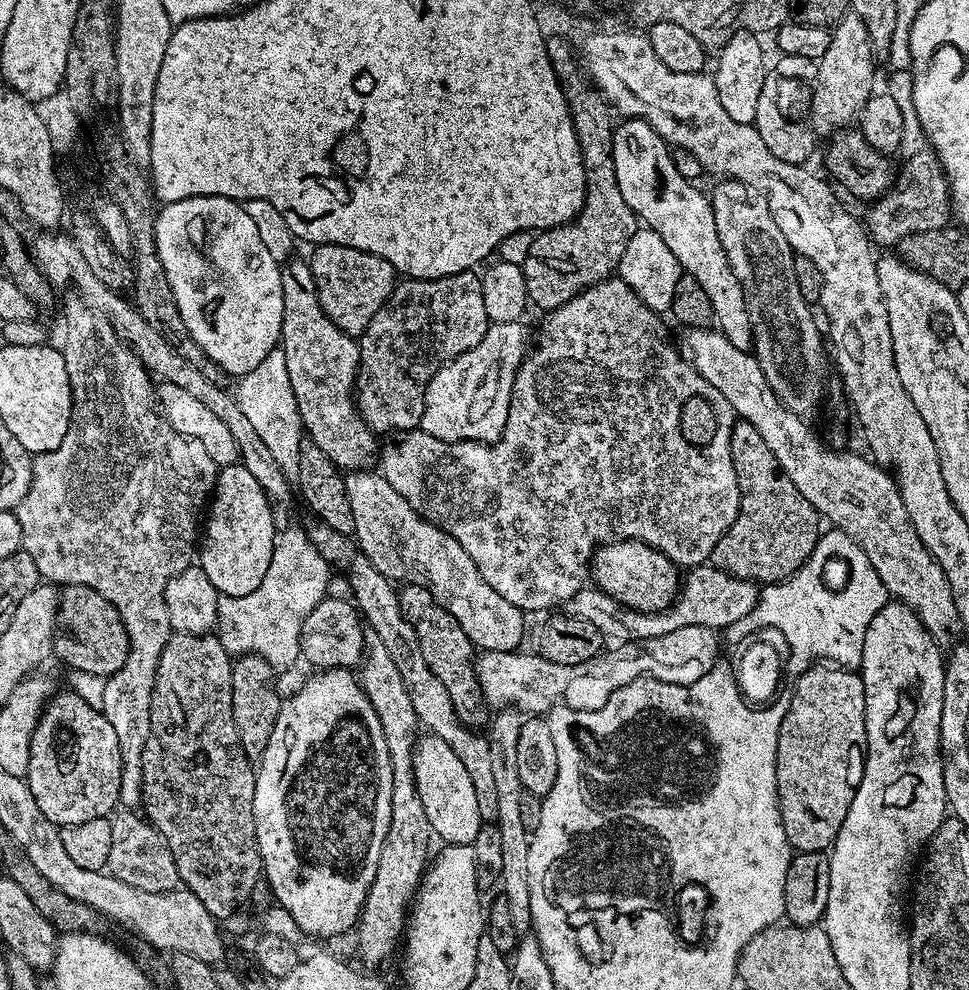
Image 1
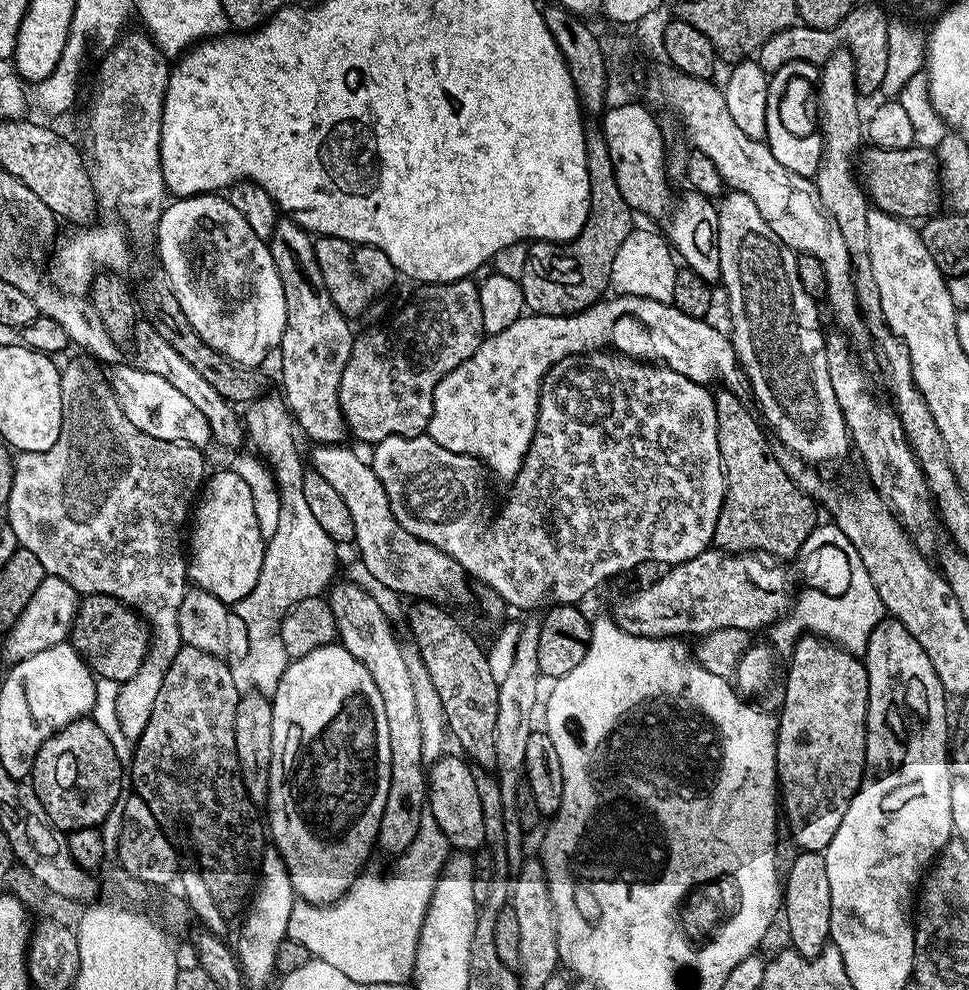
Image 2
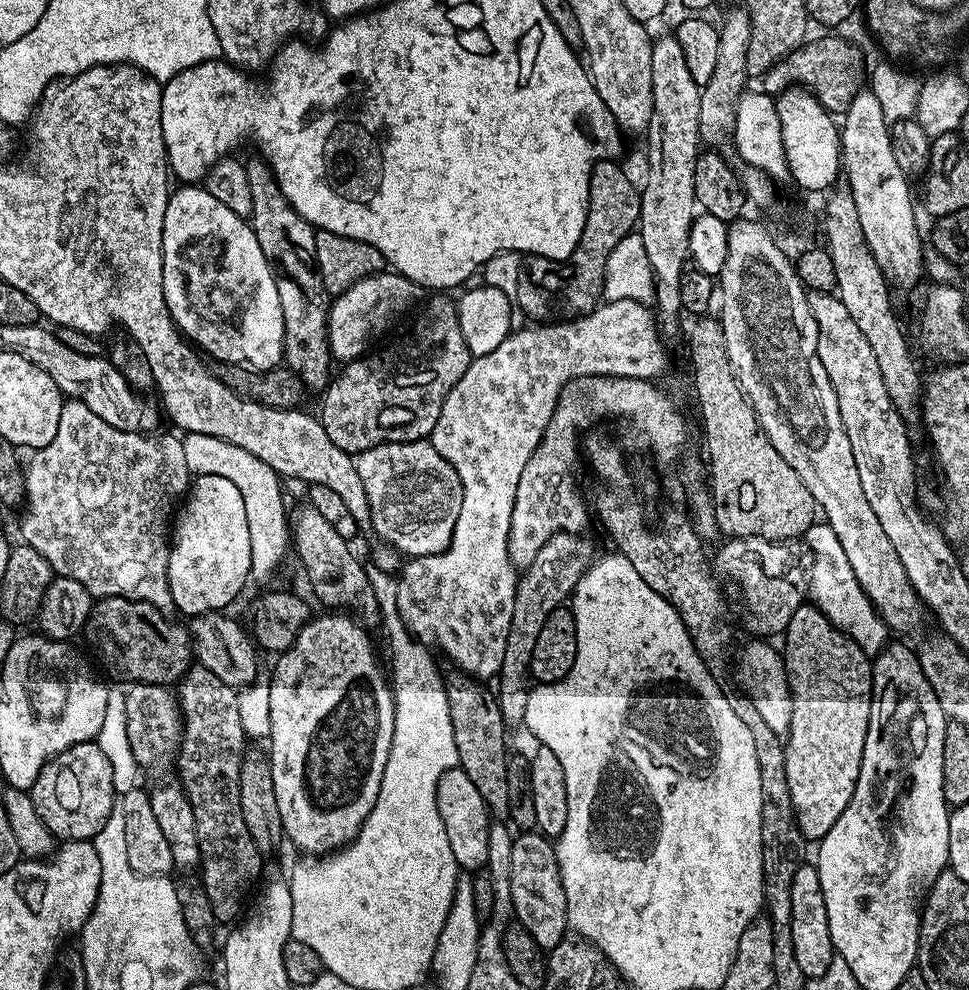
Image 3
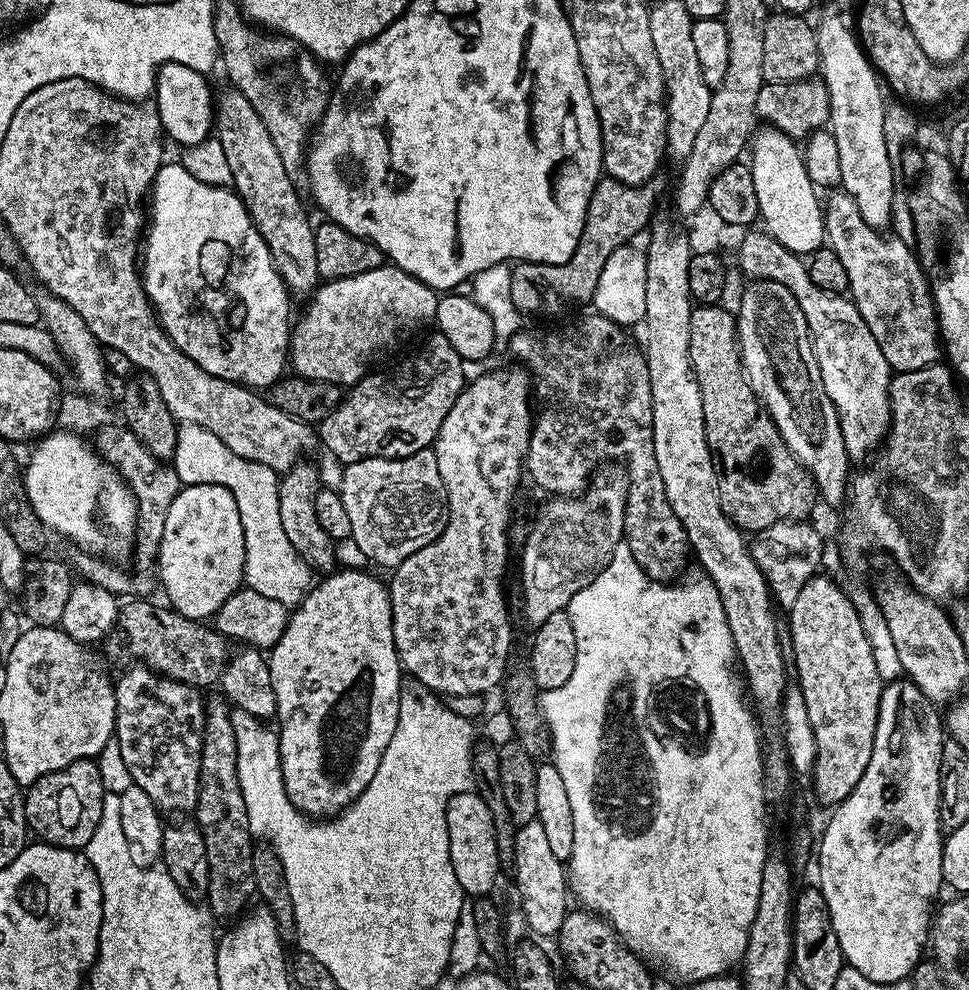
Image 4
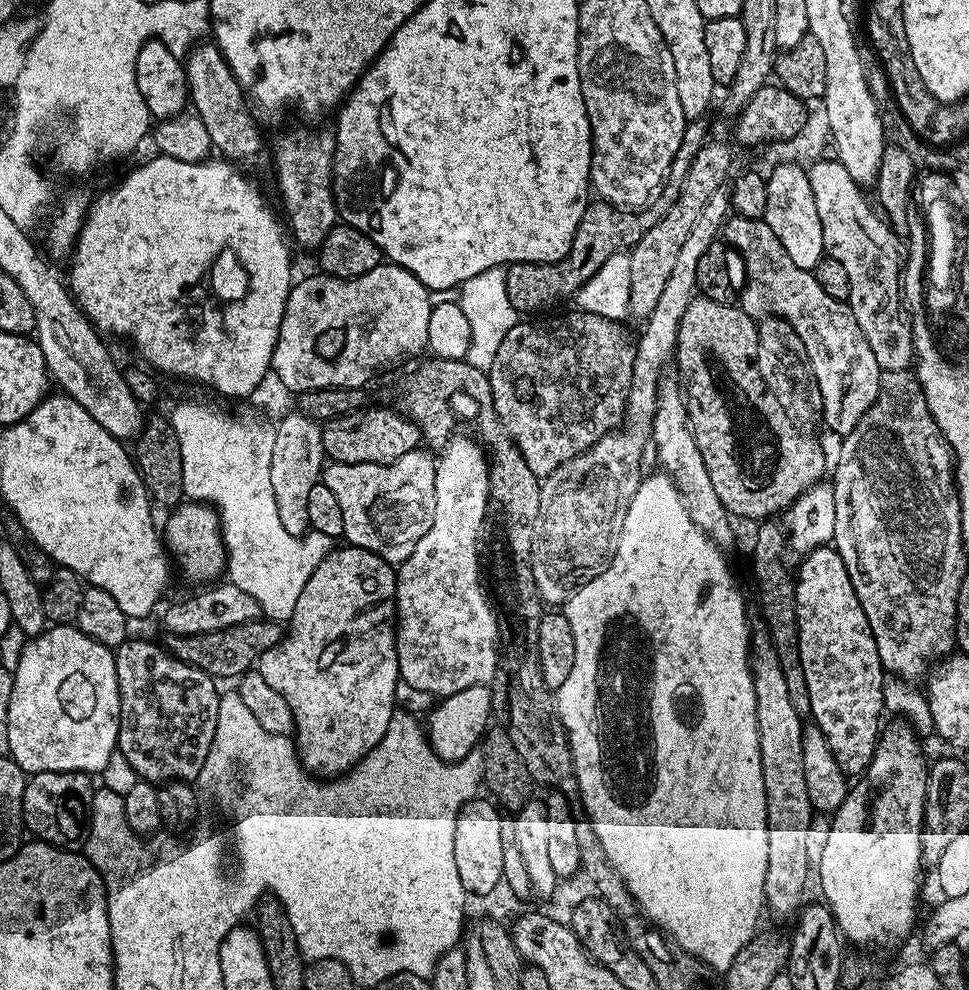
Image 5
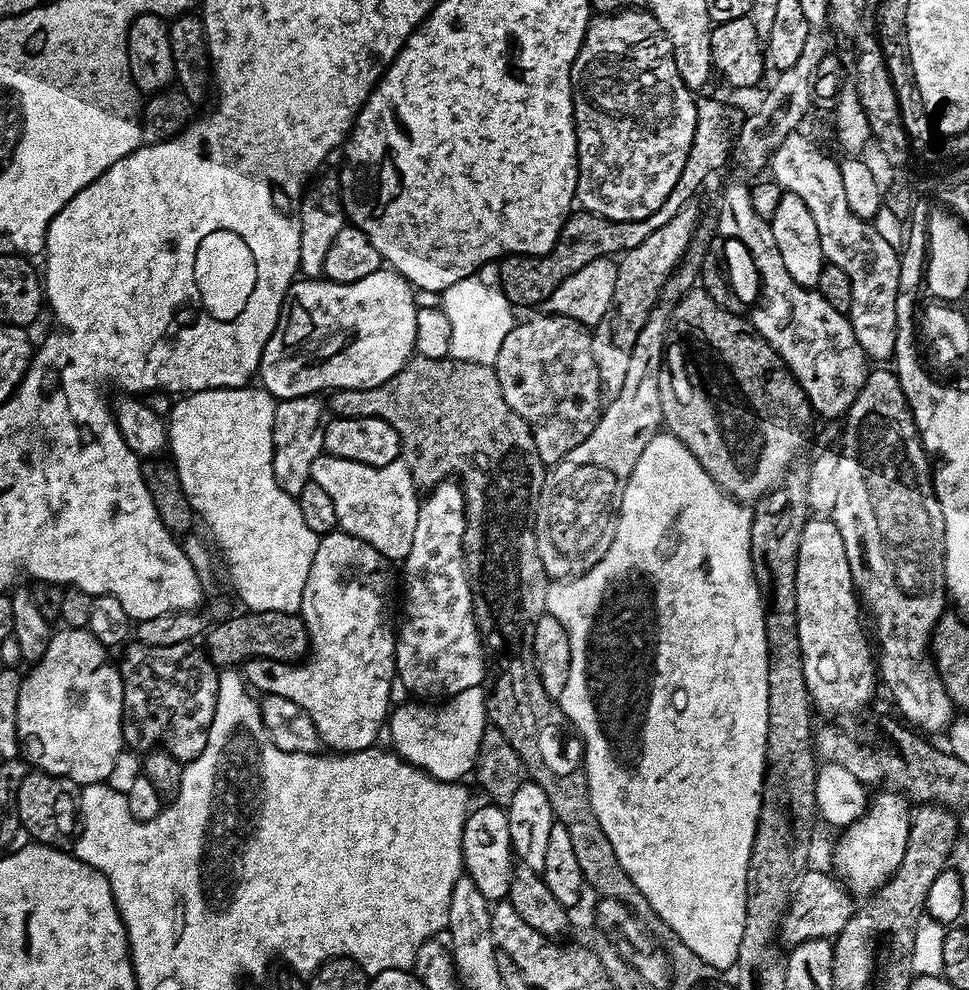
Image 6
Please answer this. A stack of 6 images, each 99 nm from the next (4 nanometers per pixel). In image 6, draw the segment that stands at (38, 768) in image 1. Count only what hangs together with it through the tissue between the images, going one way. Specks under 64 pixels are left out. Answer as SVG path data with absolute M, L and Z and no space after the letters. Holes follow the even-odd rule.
M32 770L18 786L16 813L20 816L20 828L33 841L53 846L68 846L73 843L82 823L80 810L81 785L64 776L51 776L49 772Z

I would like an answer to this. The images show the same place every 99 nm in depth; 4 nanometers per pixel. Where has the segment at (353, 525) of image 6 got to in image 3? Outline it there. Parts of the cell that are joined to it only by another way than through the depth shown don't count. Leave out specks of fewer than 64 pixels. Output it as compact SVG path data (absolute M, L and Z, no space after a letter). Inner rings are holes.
M431 439L379 444L359 453L355 461L358 478L362 478L366 490L371 531L376 531L387 547L408 558L447 552L458 510L462 510L464 487L454 466L434 450Z

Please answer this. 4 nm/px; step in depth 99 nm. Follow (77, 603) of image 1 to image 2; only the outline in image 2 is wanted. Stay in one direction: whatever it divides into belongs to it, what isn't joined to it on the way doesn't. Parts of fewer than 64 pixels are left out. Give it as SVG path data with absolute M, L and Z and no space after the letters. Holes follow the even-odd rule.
M88 594L81 599L70 643L97 677L113 679L121 685L138 674L148 653L150 629L147 620L121 600Z

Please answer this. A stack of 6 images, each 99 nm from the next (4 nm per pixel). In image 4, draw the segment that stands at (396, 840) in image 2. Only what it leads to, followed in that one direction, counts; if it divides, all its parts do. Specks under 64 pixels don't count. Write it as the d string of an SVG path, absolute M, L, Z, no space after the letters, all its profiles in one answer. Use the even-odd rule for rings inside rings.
M309 462L295 464L291 470L280 476L278 490L278 518L282 518L282 530L286 530L289 549L296 552L312 568L317 568L320 574L328 574L337 567L337 545L322 530L318 523L318 514L314 514L314 498L322 487L320 472Z

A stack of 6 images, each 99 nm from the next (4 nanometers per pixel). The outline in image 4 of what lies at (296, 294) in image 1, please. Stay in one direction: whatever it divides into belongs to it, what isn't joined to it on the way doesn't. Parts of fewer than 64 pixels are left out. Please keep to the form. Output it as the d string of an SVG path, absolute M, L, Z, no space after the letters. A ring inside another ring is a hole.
M224 86L221 92L219 89L215 93L214 135L218 138L218 142L222 142L222 151L226 153L232 175L232 188L246 206L258 234L262 234L262 238L270 250L270 258L274 262L285 288L293 297L311 297L318 287L313 221L308 221L308 214L296 194L298 186L290 182L290 174L286 174L286 165L282 163L274 141L270 139L270 134L266 131L266 125L262 123L262 118L258 118L258 110L254 110L254 106L250 106L250 102L246 102L246 98L242 98L242 94L237 88Z

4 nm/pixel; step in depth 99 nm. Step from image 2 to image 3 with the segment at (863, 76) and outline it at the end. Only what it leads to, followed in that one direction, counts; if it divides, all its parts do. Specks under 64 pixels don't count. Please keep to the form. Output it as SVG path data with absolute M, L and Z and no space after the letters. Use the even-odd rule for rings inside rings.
M826 36L815 44L812 43L805 44L778 63L771 65L760 84L761 89L771 96L778 96L790 87L801 86L812 91L828 112L842 114L848 110L852 98L858 91L859 85L855 78L858 58L840 36Z

